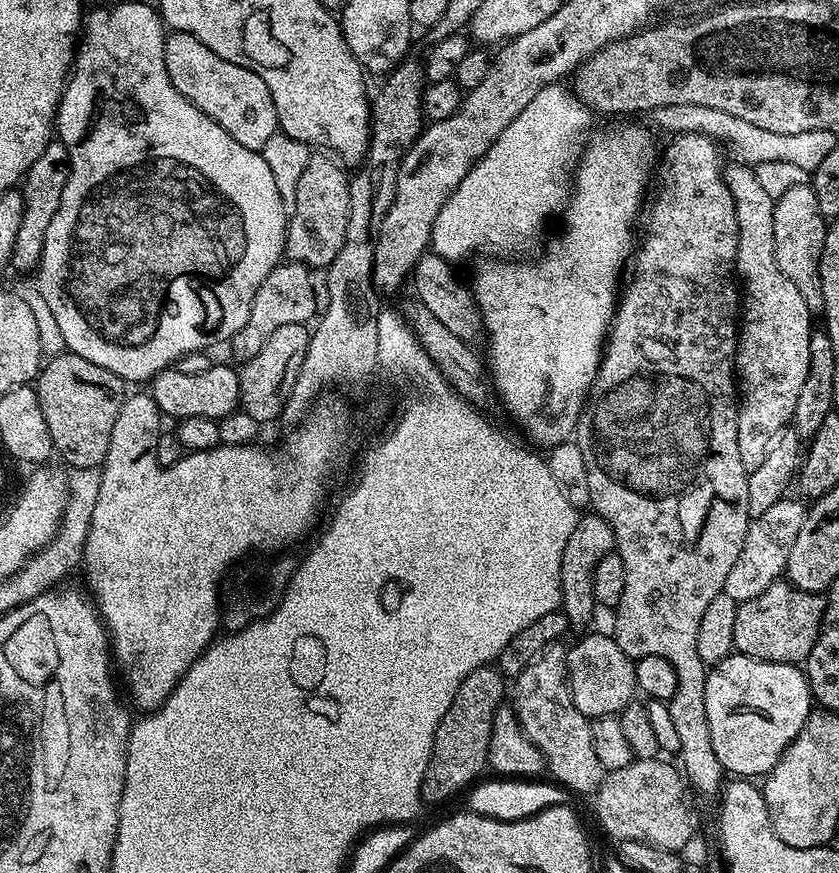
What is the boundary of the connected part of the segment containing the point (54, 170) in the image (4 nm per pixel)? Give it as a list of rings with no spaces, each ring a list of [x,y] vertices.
[[[54,138],[38,154],[34,166],[24,175],[22,195],[24,209],[22,210],[22,226],[18,228],[18,238],[14,238],[11,267],[20,272],[39,269],[42,250],[46,242],[46,229],[50,226],[54,214],[58,214],[58,206],[62,202],[62,190],[66,190],[66,182],[70,178],[70,154],[59,138]]]

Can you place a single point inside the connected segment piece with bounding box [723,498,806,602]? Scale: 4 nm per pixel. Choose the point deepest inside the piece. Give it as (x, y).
(764, 559)

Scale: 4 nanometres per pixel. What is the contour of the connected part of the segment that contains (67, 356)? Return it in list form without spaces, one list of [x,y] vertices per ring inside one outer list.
[[[65,350],[41,367],[34,387],[38,394],[38,406],[42,406],[46,427],[50,429],[55,455],[60,455],[69,469],[100,468],[108,453],[118,410],[122,410],[126,399],[125,380]]]

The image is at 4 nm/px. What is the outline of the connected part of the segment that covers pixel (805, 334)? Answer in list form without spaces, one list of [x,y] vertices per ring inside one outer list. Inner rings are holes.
[[[728,162],[724,165],[724,181],[730,190],[730,194],[736,203],[736,213],[738,214],[738,254],[736,255],[735,275],[742,285],[742,311],[738,316],[738,339],[736,342],[736,371],[735,379],[738,381],[738,407],[736,417],[738,418],[738,454],[742,454],[742,466],[746,471],[753,472],[762,466],[762,458],[766,458],[768,447],[774,443],[777,436],[789,427],[792,419],[794,405],[798,403],[798,390],[802,390],[806,382],[806,373],[810,370],[810,334],[814,331],[812,324],[813,309],[808,307],[806,298],[802,298],[802,293],[798,291],[798,286],[778,270],[778,258],[774,258],[774,206],[776,201],[766,190],[758,183],[755,171],[746,164]]]

